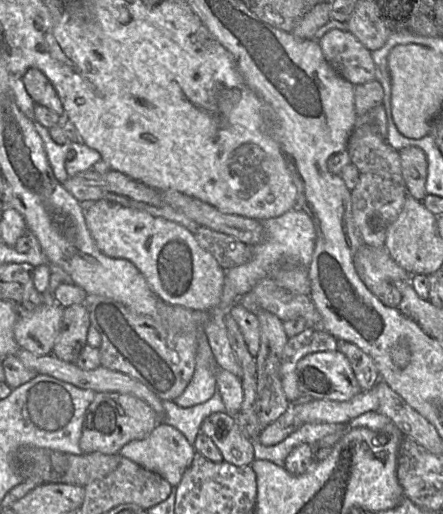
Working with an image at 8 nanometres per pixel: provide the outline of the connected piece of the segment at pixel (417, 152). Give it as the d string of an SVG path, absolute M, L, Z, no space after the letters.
M406 146L399 151L402 174L408 194L417 200L425 198L425 184L427 179L426 155L416 146Z

